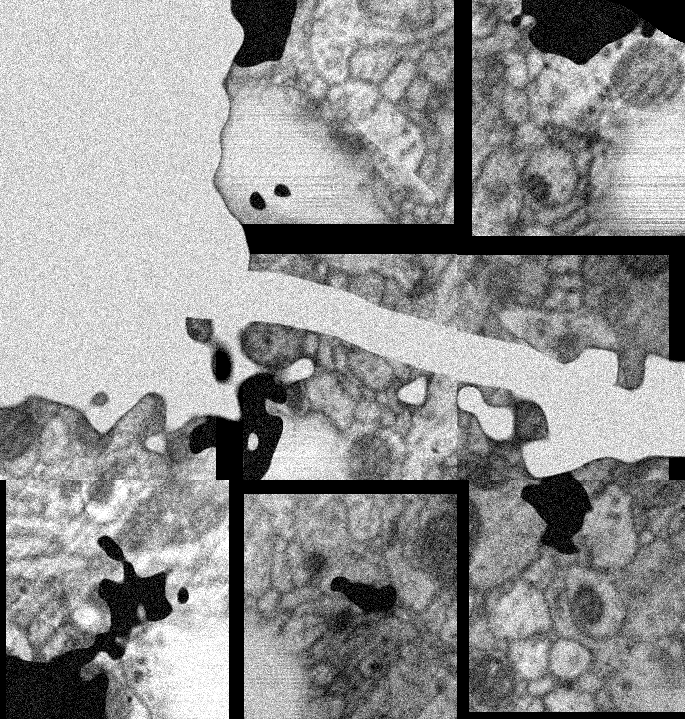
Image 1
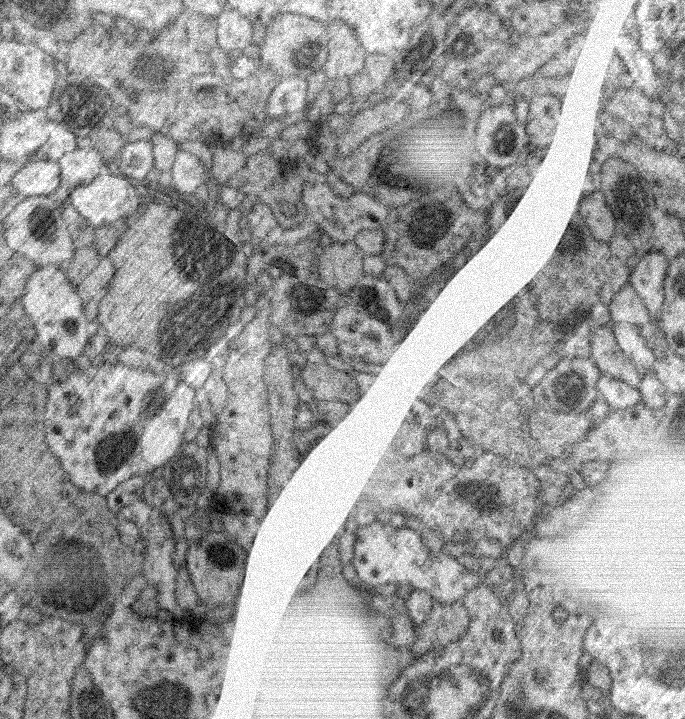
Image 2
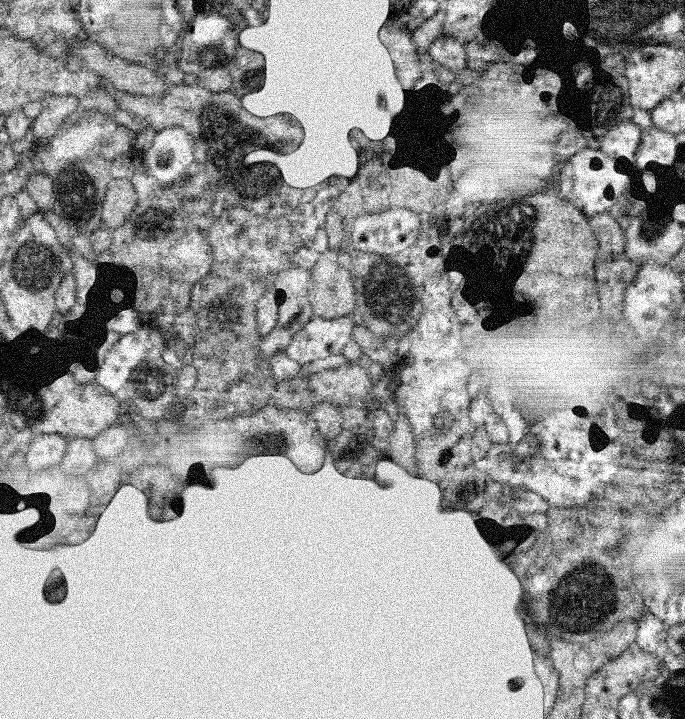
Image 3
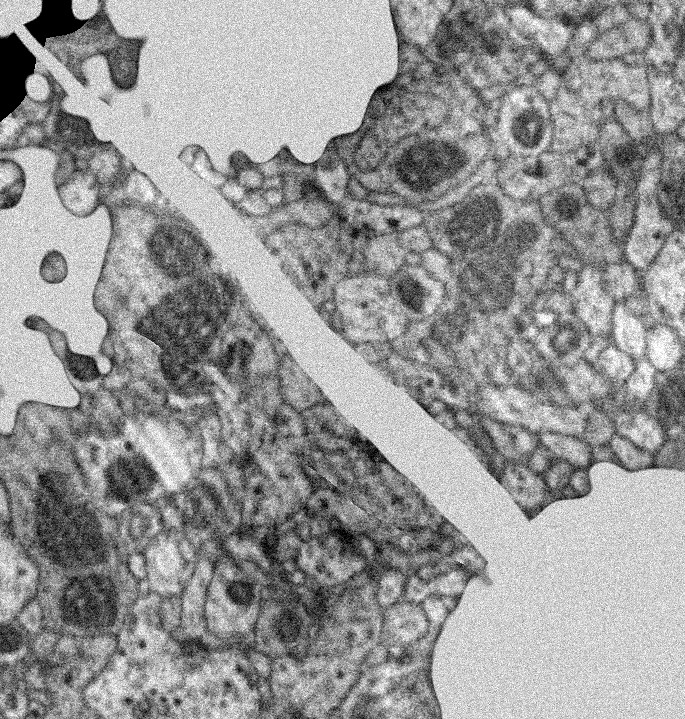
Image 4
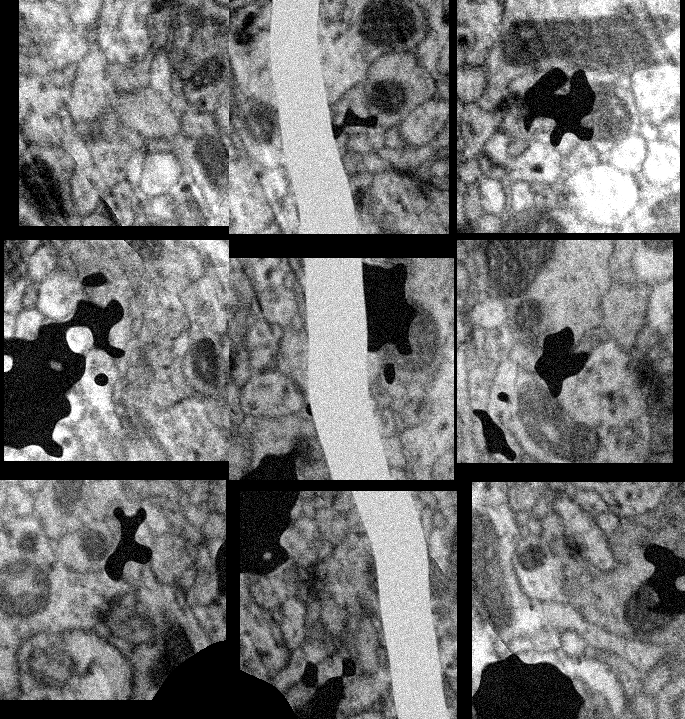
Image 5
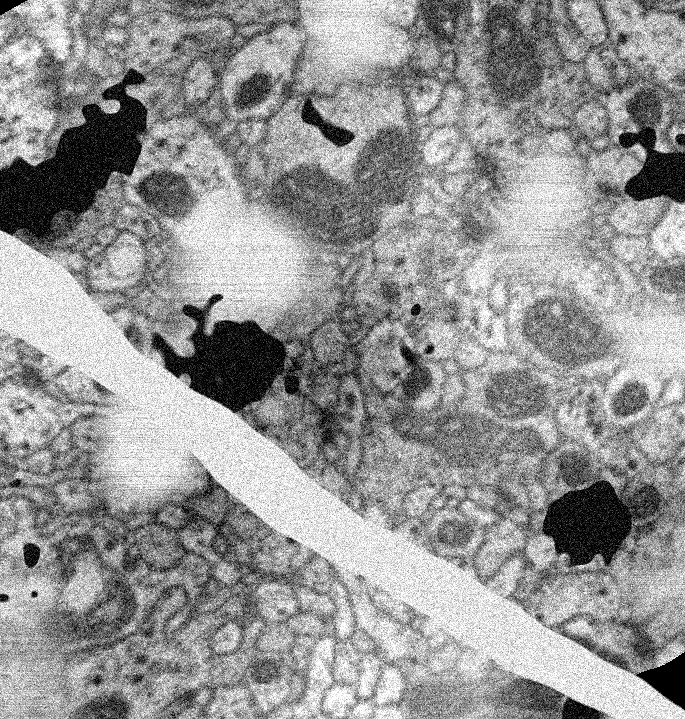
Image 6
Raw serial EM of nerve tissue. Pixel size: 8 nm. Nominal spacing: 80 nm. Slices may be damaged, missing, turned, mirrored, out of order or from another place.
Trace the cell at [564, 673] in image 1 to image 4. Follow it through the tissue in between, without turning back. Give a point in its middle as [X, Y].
[0, 176]

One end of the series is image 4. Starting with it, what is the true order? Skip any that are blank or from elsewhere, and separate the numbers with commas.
4, 6, 2, 1, 3, 5

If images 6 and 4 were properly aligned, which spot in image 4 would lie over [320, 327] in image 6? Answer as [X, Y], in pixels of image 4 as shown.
[283, 386]

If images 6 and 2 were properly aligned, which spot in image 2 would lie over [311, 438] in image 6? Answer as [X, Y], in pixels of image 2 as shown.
[441, 477]

